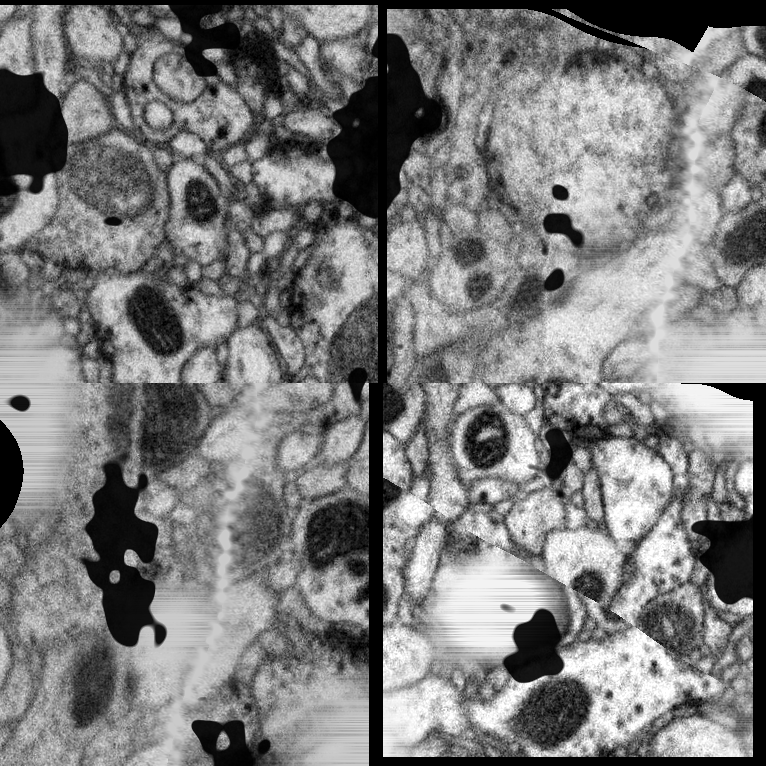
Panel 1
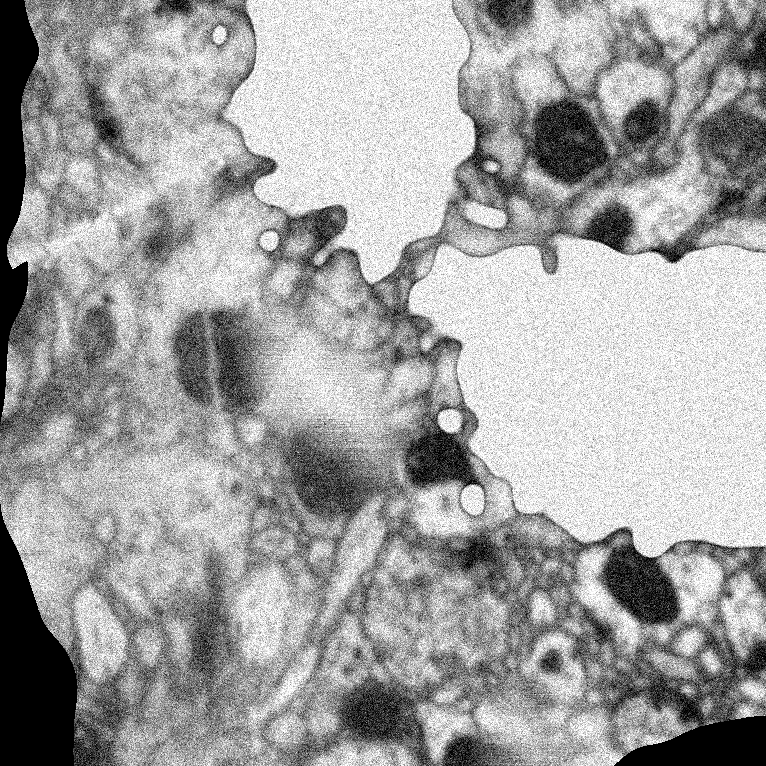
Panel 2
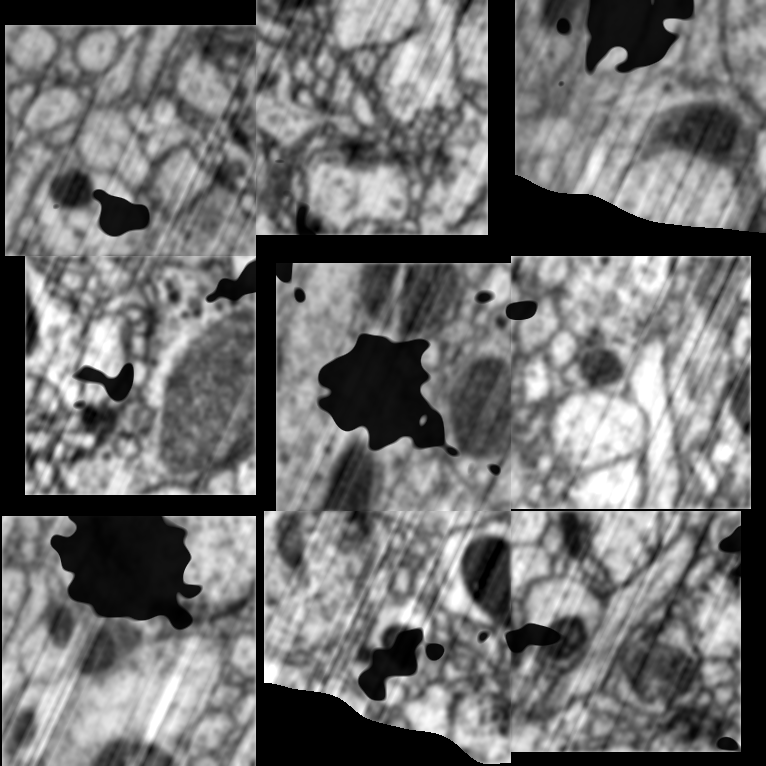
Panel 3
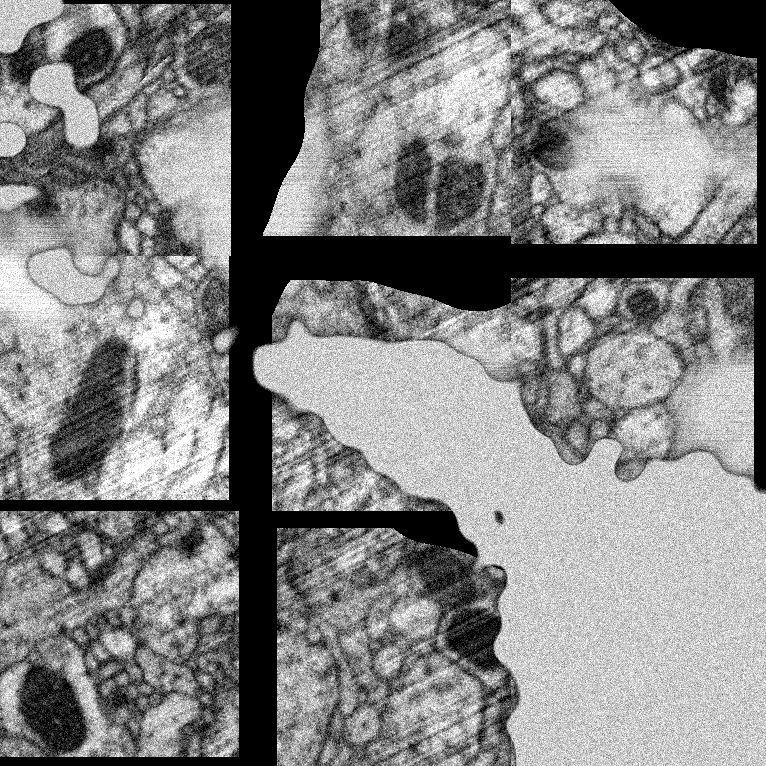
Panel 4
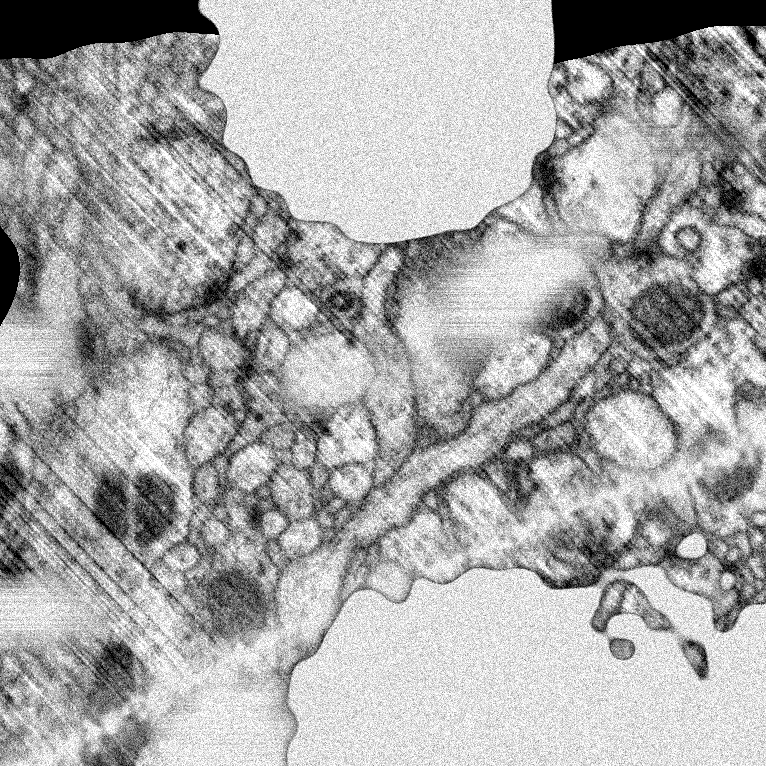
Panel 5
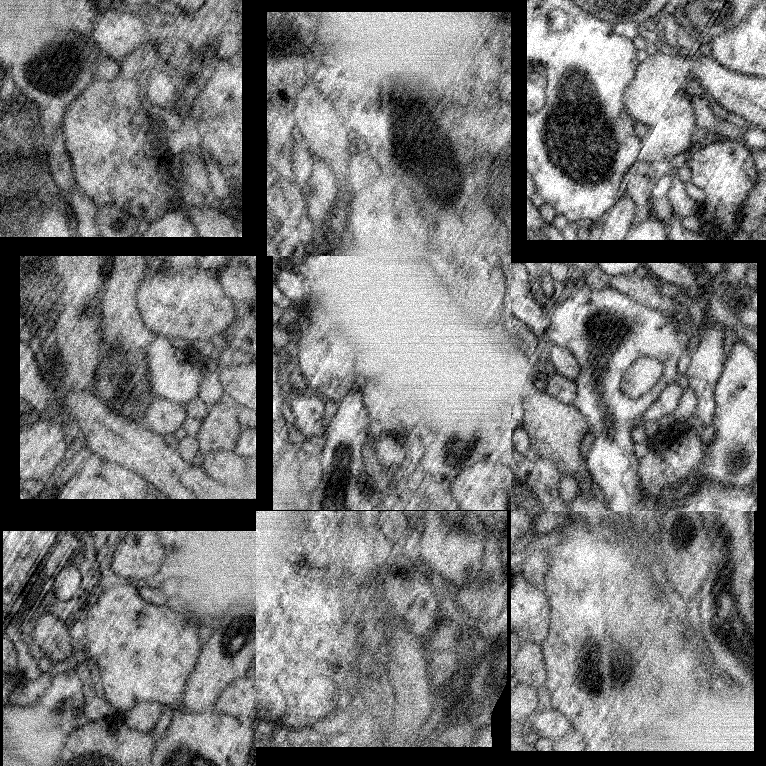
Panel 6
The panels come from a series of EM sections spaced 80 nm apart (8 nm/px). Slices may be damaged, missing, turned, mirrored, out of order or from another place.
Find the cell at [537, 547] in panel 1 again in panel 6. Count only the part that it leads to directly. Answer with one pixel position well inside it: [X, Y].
[245, 699]

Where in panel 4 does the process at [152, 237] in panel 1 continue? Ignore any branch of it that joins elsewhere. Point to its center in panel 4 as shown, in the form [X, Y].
[33, 606]

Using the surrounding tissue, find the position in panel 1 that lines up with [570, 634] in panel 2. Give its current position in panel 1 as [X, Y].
[75, 350]

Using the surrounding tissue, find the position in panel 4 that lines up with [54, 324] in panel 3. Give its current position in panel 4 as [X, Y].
[105, 721]

